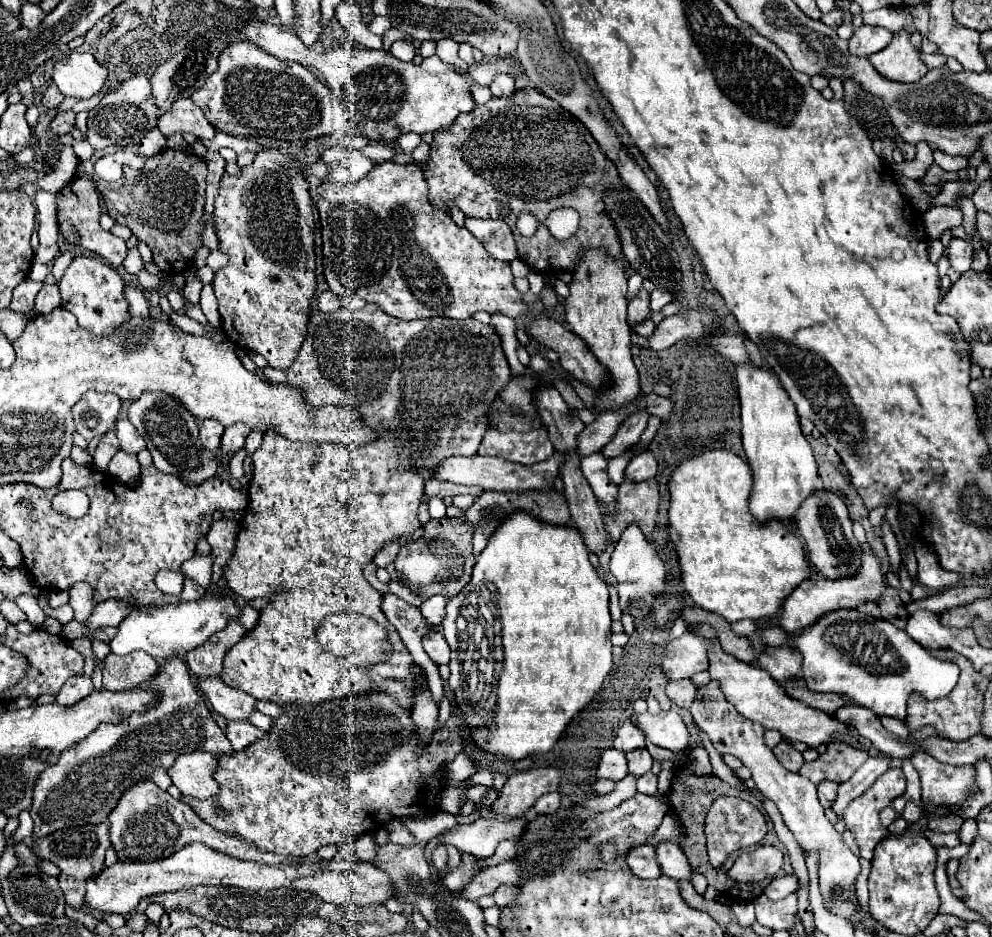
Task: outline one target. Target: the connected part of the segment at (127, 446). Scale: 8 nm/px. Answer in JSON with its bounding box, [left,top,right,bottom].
[115,418,145,454]

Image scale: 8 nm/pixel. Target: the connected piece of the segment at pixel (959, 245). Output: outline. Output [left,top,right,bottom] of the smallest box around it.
[949,240,973,272]

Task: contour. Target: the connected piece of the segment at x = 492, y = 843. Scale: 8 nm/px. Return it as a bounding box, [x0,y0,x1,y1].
[439,816,525,858]

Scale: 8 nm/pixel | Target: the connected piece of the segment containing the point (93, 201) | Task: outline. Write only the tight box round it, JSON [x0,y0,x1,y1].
[57,176,127,266]

